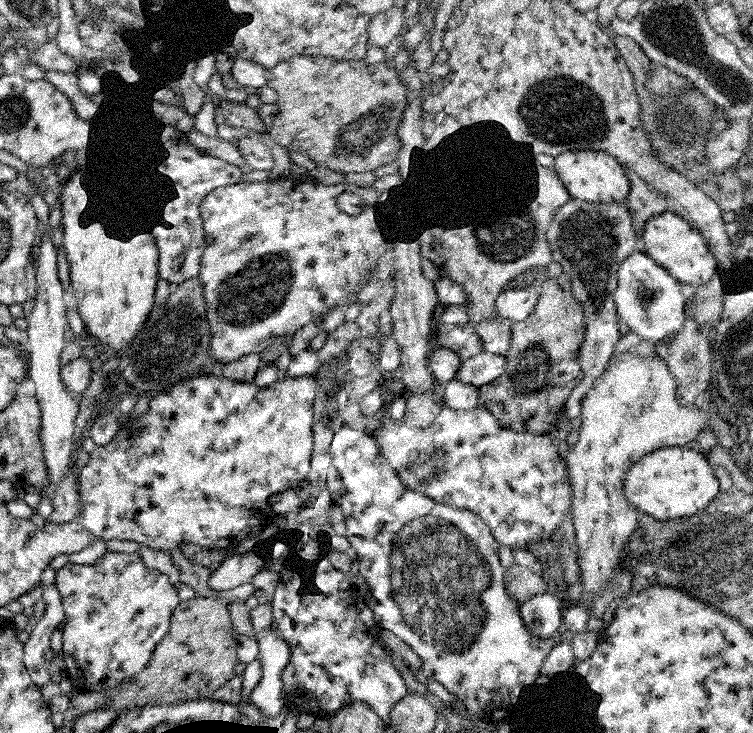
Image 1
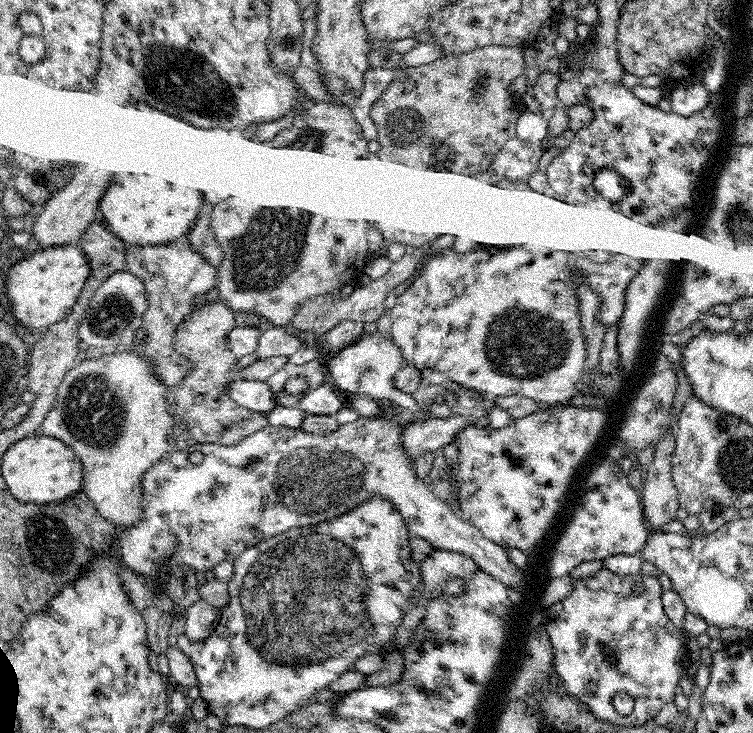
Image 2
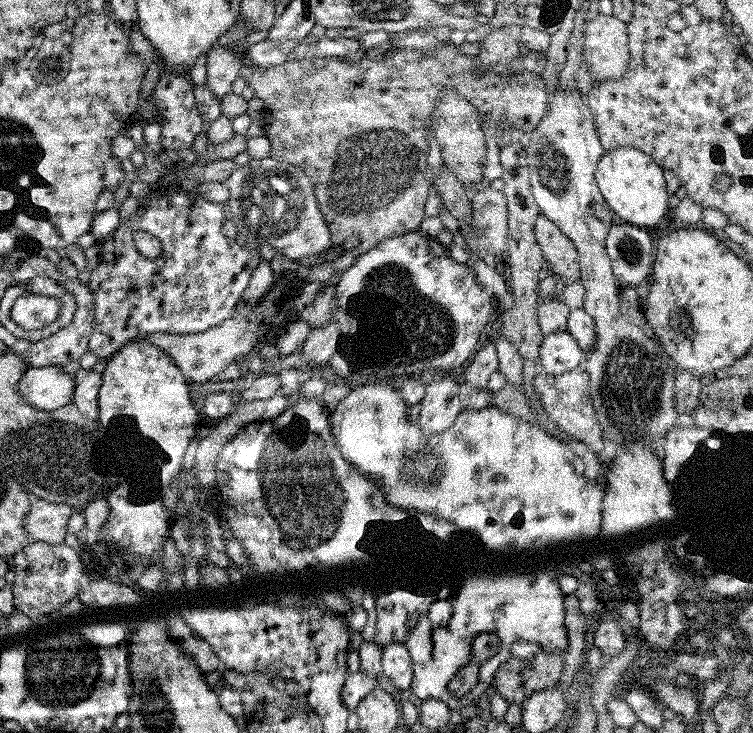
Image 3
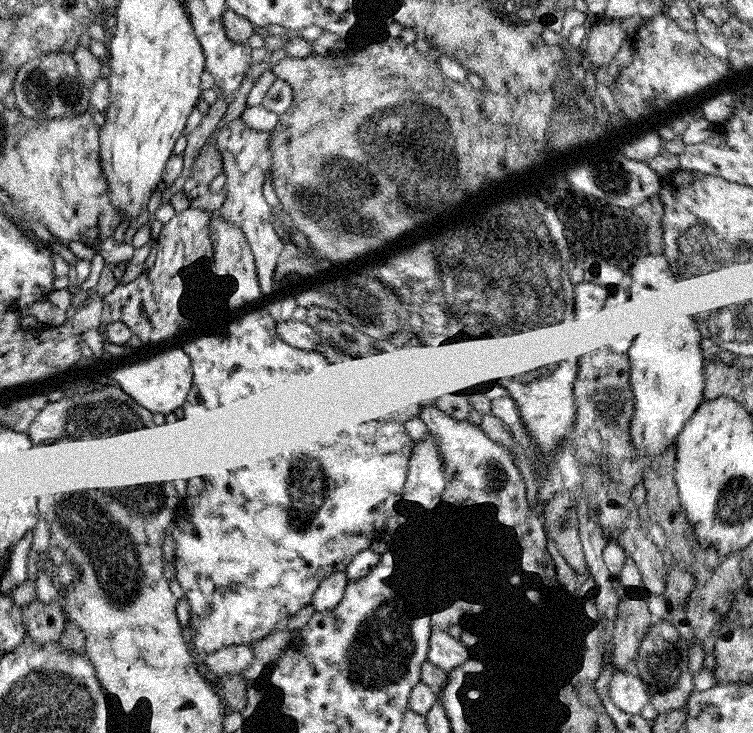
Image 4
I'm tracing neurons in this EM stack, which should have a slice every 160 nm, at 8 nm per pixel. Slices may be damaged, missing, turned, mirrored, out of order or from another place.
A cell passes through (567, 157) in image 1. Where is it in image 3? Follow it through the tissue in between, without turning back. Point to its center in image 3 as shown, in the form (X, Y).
(632, 186)

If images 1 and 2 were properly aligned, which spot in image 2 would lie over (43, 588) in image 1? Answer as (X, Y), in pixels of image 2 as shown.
(684, 605)

